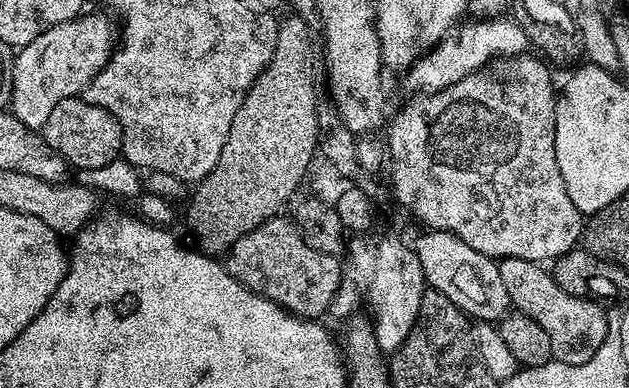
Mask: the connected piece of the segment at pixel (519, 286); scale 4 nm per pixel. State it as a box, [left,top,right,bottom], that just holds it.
[498,258,608,364]

